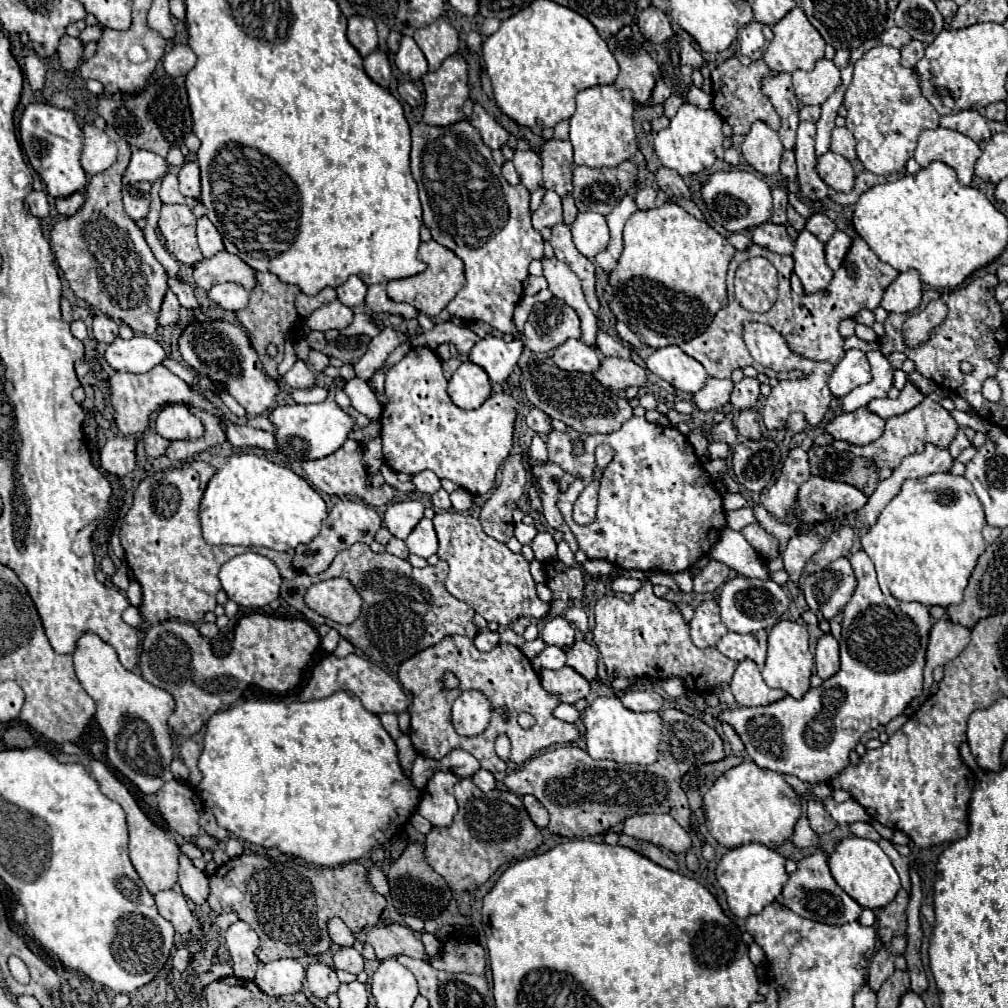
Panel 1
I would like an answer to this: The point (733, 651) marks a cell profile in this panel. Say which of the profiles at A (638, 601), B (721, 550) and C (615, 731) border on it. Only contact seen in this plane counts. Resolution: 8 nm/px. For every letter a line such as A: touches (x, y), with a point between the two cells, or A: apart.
A: touches (725, 655)
B: apart
C: apart

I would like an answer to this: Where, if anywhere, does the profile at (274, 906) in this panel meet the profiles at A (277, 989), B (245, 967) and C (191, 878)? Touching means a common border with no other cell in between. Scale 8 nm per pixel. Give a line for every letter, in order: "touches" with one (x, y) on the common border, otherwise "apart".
A: touches (280, 958)
B: touches (257, 936)
C: touches (208, 888)

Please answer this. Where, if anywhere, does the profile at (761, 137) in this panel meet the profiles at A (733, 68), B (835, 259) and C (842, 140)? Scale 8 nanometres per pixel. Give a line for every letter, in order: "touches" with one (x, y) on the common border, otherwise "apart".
A: touches (763, 122)
B: apart
C: apart

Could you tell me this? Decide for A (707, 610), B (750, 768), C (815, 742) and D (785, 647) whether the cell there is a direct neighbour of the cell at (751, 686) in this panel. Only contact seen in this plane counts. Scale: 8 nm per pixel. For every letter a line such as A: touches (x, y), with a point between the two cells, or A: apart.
A: apart
B: apart
C: touches (762, 705)
D: touches (771, 686)

